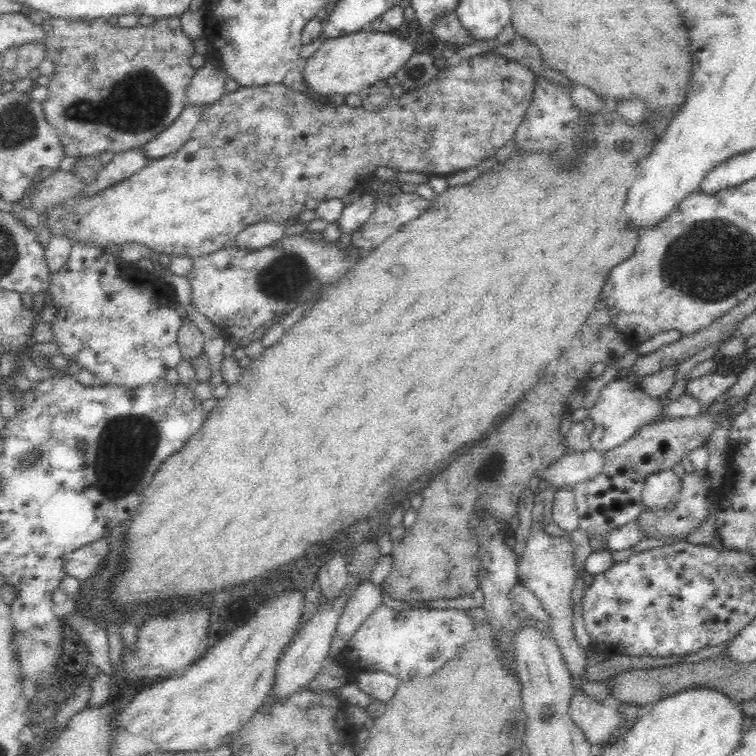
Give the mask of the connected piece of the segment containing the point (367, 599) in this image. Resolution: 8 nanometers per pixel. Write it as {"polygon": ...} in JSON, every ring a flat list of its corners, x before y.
{"polygon":[[372,582,360,587,339,619,334,637,338,637,346,646,360,625,378,607,383,595,382,589,376,587]]}

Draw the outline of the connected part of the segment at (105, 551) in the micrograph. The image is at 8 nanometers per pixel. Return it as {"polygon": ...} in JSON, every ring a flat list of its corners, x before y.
{"polygon":[[101,539,97,542,82,546,65,558,65,571,81,582,98,574,100,566,112,554,112,546]]}

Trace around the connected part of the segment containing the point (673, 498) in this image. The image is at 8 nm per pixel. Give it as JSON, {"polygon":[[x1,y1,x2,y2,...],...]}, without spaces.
{"polygon":[[671,469,658,472,650,476,642,490,642,507,644,511,653,512,654,515,663,515,664,510,676,508,682,490,682,478,678,478]]}

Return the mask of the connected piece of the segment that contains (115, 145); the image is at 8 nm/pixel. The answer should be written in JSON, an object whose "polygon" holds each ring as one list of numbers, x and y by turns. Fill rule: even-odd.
{"polygon":[[46,15,41,27,45,33,44,41,46,42,46,47,48,47,47,59,54,63,54,72,49,75,49,82,46,86,48,94,42,103,46,119,48,119,49,124,54,128,58,136,58,142,62,145,62,158,60,158,60,162,66,156,70,156,70,158,72,156,84,156,93,159,102,152,112,152,114,155,136,152,143,144,168,130,178,120,179,114,185,109,187,86,190,84,194,73,197,72,194,70,194,66,190,64,190,58,197,53,194,39,188,37,184,29,182,29,180,16,166,16,155,19,152,25,137,25,133,28,125,28,118,24,108,24,108,20,103,17,94,21,86,21]]}

